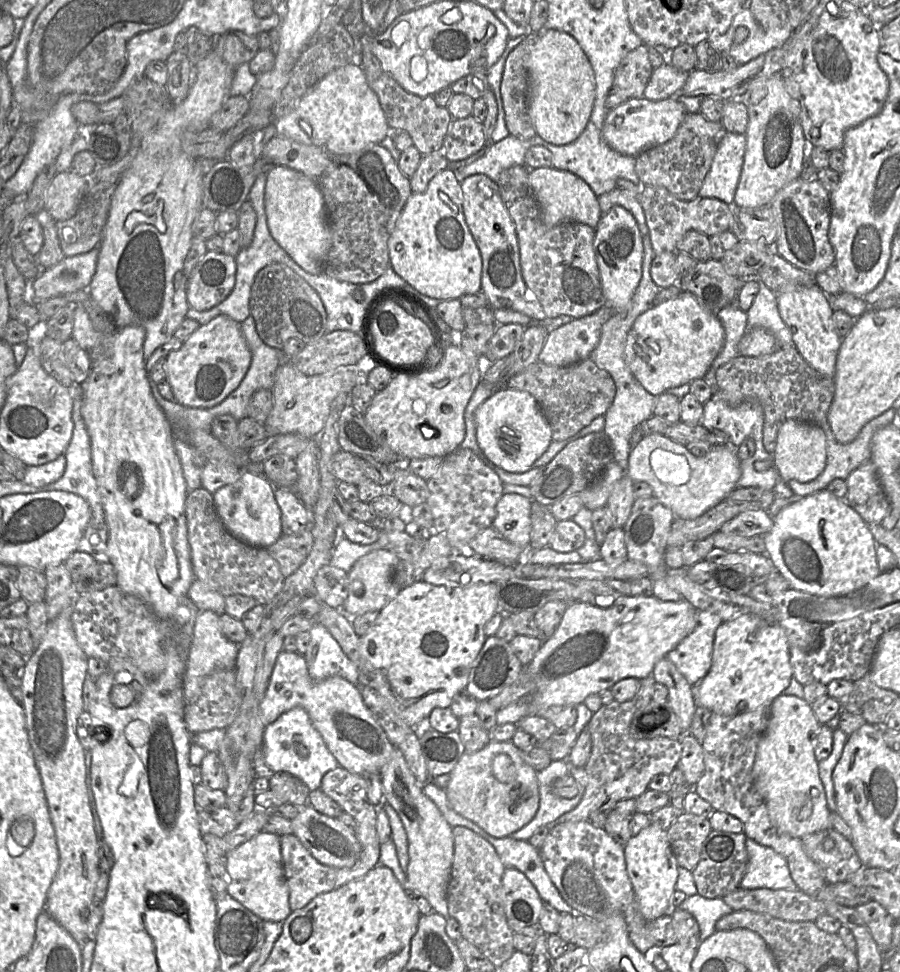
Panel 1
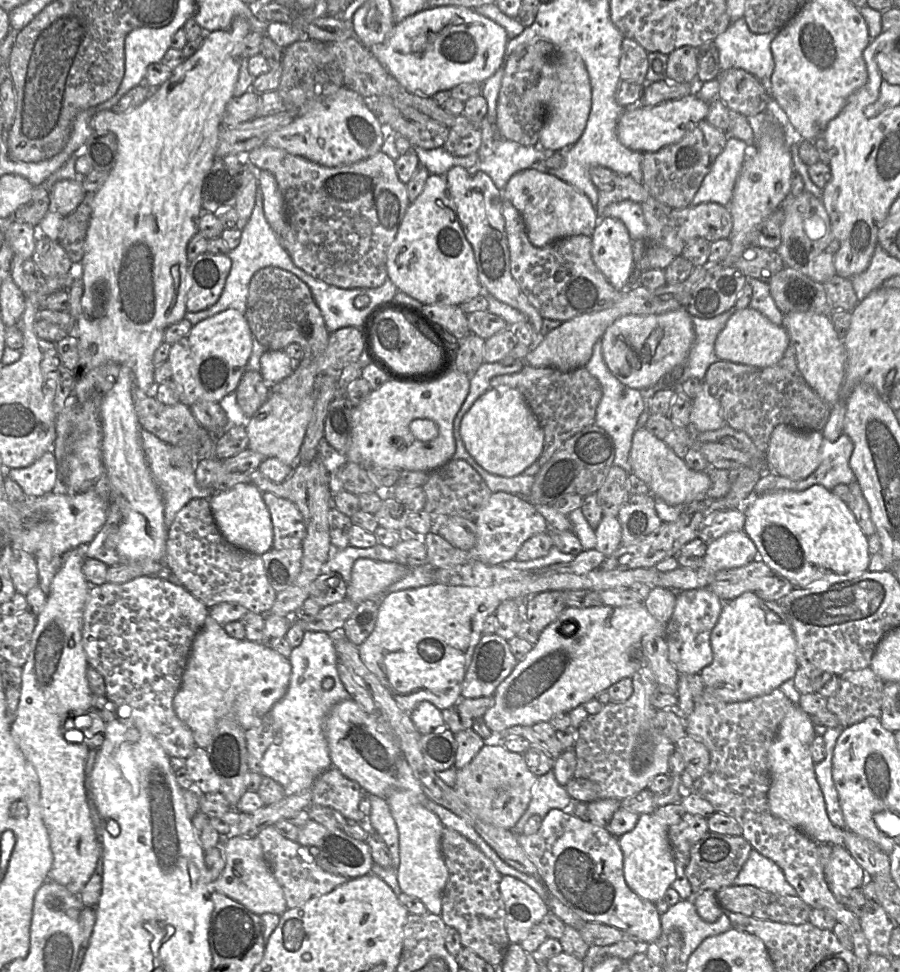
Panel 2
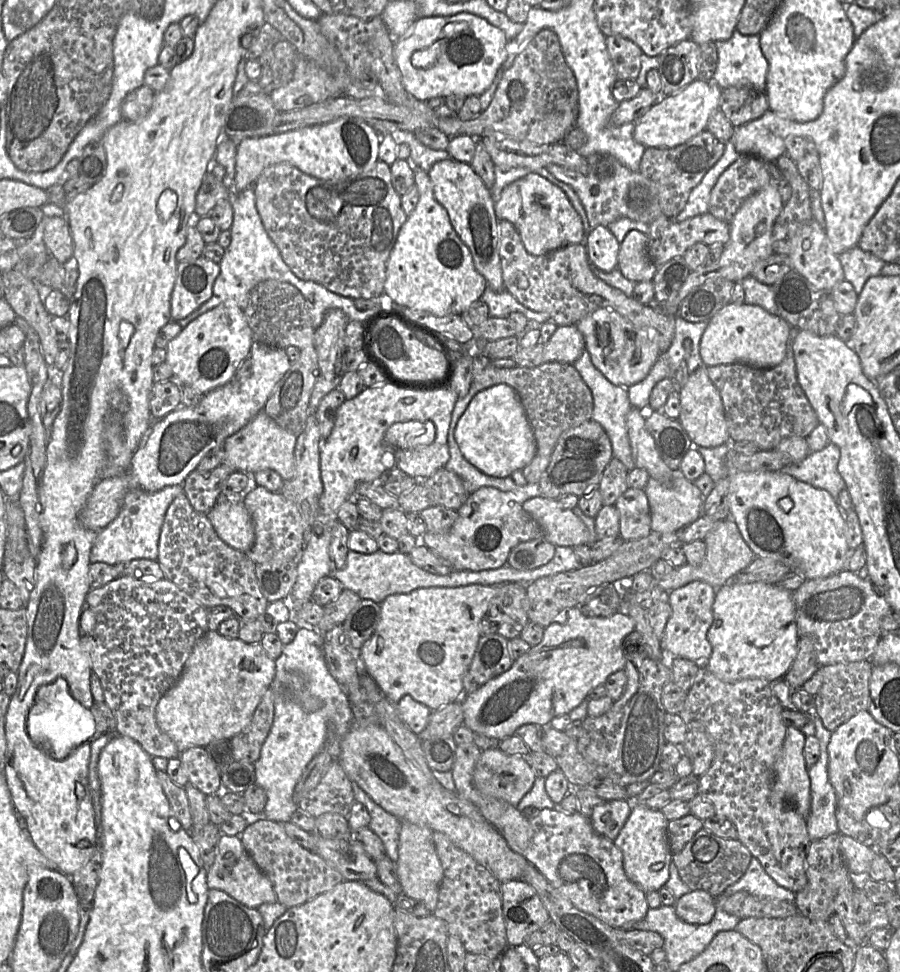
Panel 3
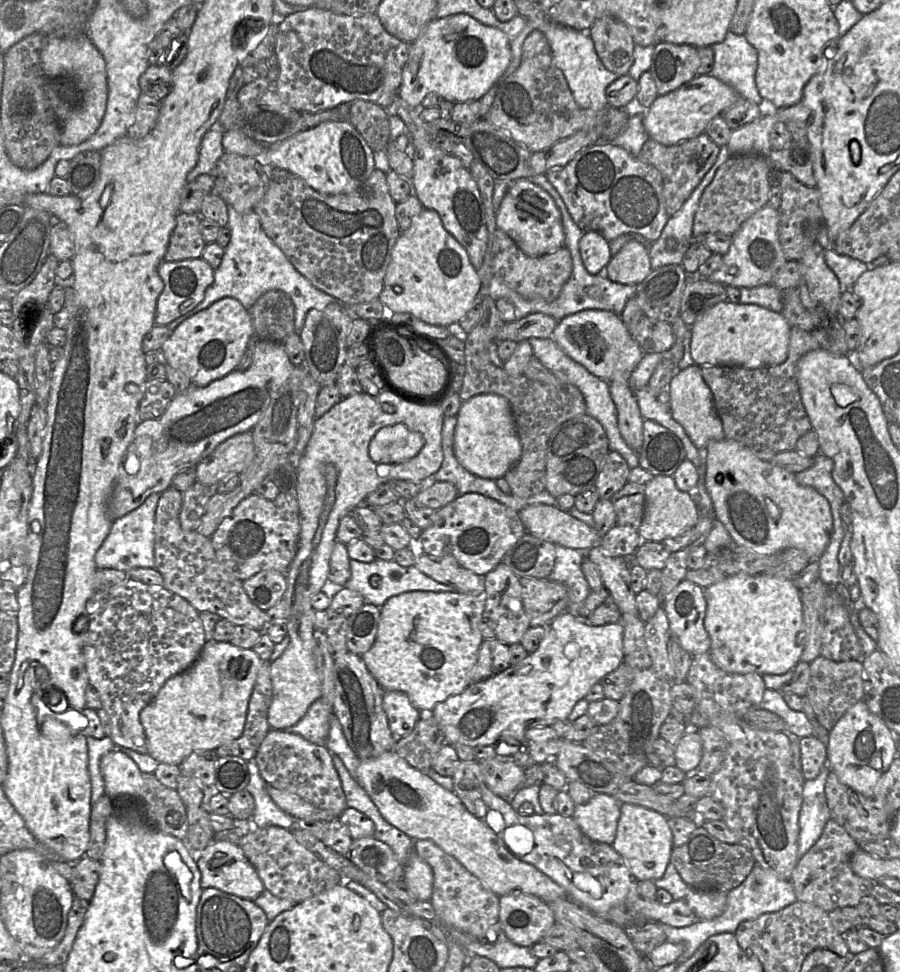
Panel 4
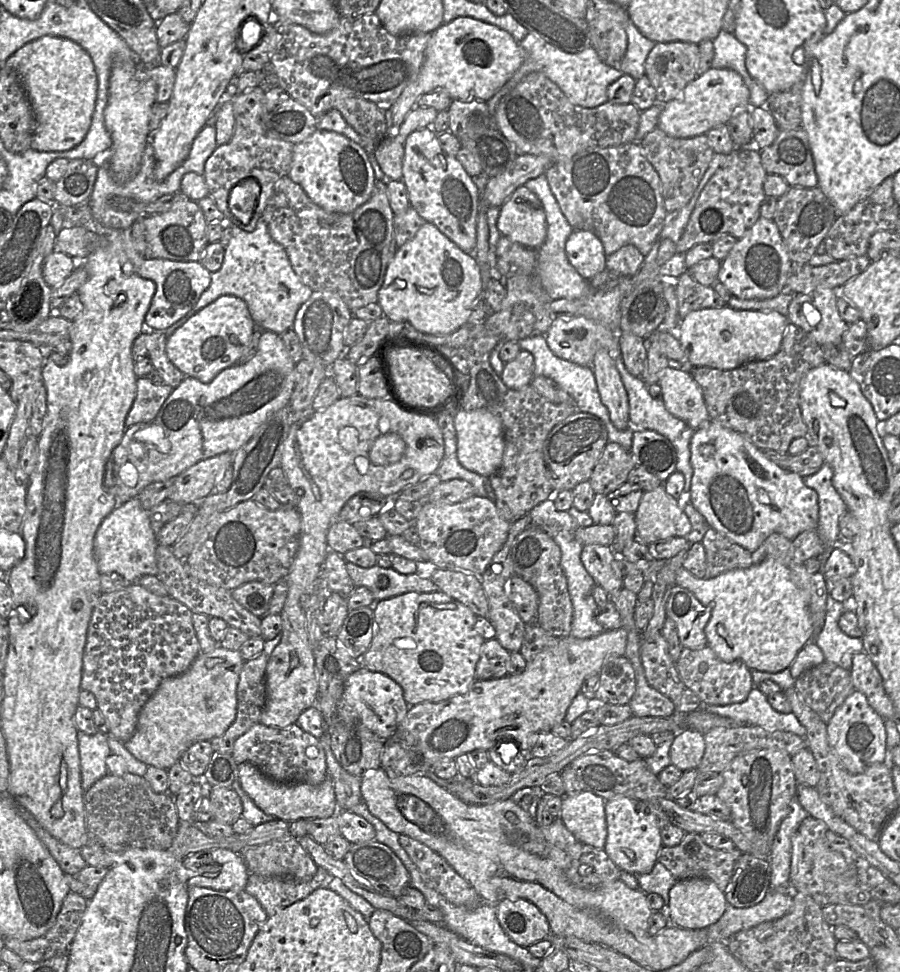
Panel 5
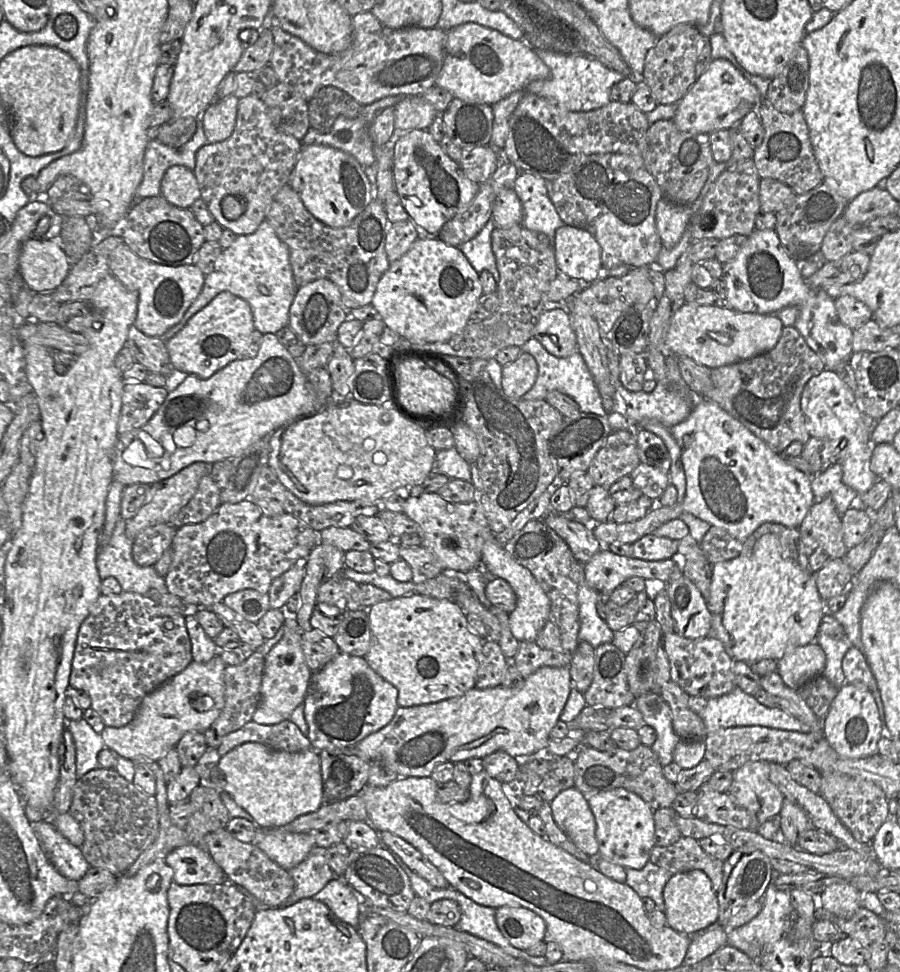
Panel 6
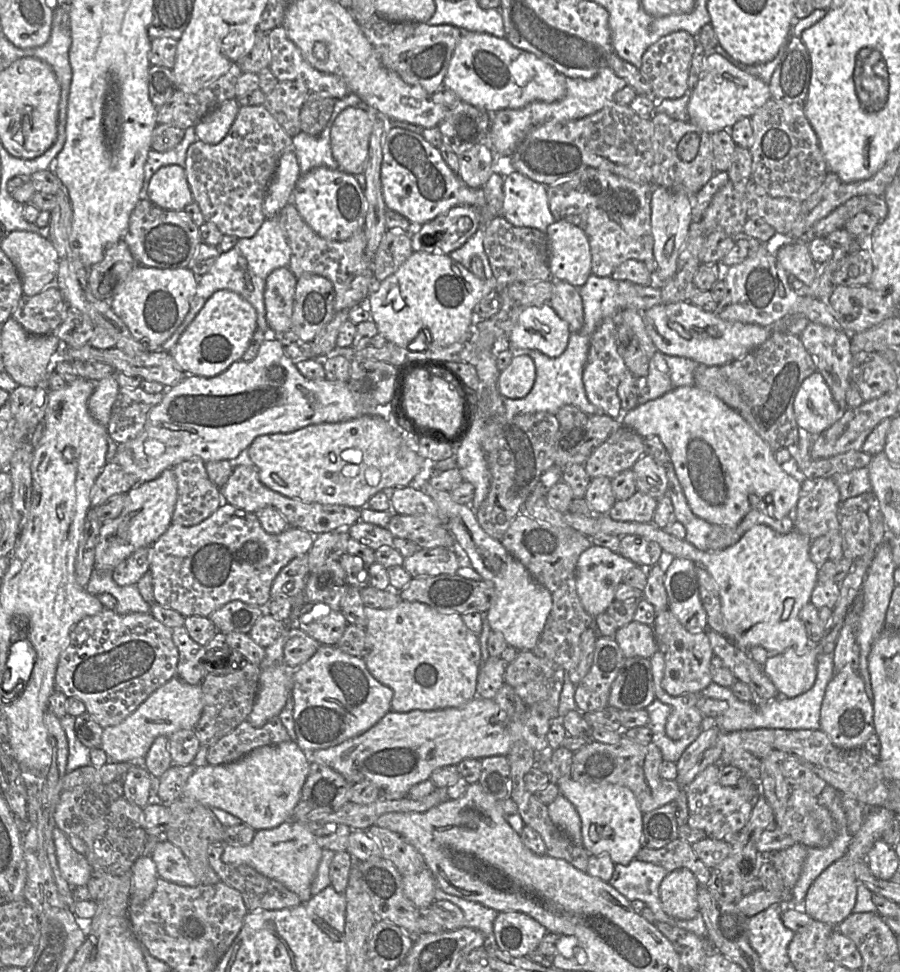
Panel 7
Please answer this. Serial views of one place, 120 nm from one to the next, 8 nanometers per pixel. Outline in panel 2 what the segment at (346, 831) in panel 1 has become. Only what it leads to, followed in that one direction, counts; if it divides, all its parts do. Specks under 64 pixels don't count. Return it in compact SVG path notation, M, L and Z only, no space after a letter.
M312 819L299 827L298 842L305 847L325 871L353 879L372 873L374 862L367 841L360 841L347 835L344 830L329 829Z

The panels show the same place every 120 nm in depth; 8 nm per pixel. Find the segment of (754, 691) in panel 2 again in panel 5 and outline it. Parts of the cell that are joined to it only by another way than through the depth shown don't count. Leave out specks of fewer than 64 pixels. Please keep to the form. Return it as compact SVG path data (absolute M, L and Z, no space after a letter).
M771 556L757 565L710 579L698 578L682 566L676 573L676 584L688 588L710 608L711 617L705 627L707 643L724 662L739 661L750 670L780 672L789 668L798 652L814 638L809 594Z

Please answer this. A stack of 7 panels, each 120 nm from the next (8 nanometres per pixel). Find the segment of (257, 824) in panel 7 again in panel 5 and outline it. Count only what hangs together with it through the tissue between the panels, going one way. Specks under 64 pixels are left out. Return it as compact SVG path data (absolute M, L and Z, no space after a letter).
M249 762L238 765L239 783L244 792L258 808L275 819L295 821L297 819L330 818L339 815L332 779L327 778L318 785L307 783L281 783L263 774Z

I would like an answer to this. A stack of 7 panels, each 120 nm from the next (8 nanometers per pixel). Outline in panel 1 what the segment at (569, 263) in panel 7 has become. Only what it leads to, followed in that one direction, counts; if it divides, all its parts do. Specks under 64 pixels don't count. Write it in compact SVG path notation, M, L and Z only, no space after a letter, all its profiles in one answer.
M615 206L603 214L596 228L594 252L607 301L605 306L610 306L614 312L624 311L641 280L644 255L643 236L628 210Z

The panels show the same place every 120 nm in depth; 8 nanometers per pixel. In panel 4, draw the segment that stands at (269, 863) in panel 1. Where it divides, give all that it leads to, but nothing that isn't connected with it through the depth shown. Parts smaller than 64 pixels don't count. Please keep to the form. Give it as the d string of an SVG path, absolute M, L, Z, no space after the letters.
M226 839L211 842L201 852L193 852L197 866L201 872L201 887L217 888L223 892L240 898L254 901L264 890L265 886L257 874L256 869L244 855L238 844Z

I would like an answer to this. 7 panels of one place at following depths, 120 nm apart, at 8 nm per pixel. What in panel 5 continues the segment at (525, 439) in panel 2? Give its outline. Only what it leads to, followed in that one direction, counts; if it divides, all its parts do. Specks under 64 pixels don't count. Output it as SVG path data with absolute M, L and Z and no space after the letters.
M484 409L458 410L454 416L457 458L466 469L482 476L491 476L501 465L505 441L500 419Z

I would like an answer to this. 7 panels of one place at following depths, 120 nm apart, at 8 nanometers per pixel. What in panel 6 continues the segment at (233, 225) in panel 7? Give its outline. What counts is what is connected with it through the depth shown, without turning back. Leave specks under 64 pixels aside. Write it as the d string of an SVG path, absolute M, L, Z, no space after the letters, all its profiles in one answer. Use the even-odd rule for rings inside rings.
M252 96L239 99L236 124L232 135L217 143L207 143L196 153L196 165L193 173L199 184L201 199L207 204L215 222L224 229L229 229L237 236L250 235L256 232L266 219L269 206L276 193L289 184L290 175L302 150L301 141L278 131L272 124L262 99ZM228 196L240 196L246 201L245 212L236 220L230 220L222 212L222 200Z

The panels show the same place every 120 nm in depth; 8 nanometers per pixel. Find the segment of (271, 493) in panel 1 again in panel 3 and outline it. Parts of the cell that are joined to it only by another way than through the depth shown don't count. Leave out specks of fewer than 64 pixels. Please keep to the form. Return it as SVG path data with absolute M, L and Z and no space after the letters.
M224 499L207 513L219 538L230 547L247 553L255 542L253 520L242 499Z

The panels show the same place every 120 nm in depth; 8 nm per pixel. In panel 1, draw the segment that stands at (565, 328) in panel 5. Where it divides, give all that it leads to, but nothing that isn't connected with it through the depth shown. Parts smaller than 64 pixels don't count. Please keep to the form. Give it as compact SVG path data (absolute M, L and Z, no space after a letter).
M681 292L678 297L638 316L630 329L625 345L625 362L635 378L652 395L659 396L670 388L703 379L725 342L725 330L717 318L701 308L693 294Z

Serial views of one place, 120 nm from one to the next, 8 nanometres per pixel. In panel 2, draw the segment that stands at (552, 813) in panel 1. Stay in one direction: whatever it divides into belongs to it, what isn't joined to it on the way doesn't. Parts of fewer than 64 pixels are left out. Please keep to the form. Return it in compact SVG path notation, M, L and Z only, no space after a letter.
M552 769L547 774L538 777L537 782L534 785L532 791L532 799L526 811L518 820L517 824L512 830L516 835L522 834L524 831L525 824L527 823L527 821L530 819L531 816L538 815L541 818L545 818L547 813L552 809L559 809L564 812L571 813L571 808L574 802L581 802L581 801L575 801L570 797L569 793L567 793L567 791L565 790L565 787L561 786L557 782L555 774Z

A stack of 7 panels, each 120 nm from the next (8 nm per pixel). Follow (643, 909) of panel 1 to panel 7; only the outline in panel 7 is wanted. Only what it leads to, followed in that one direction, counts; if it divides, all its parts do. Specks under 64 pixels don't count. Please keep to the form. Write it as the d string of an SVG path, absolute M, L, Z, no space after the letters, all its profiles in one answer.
M552 759L538 760L534 767L556 783L560 793L577 809L581 818L583 846L590 855L607 855L615 864L627 865L642 848L643 815L634 793L619 784L582 784L571 776L562 776Z

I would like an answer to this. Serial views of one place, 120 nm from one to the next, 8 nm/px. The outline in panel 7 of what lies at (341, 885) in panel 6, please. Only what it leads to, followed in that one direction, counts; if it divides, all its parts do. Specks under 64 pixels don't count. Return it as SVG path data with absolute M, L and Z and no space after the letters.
M329 885L305 903L307 912L324 920L331 927L344 933L346 923L346 897Z

